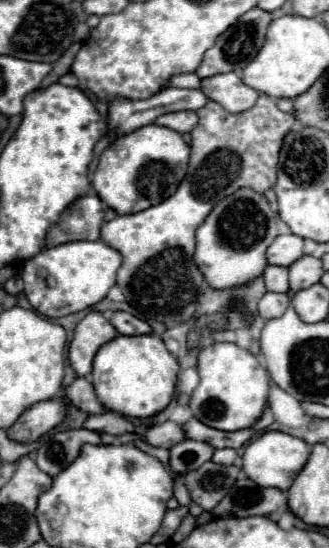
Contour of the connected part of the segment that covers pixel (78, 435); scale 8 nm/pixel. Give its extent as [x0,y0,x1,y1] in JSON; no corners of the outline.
[35,429,101,477]

